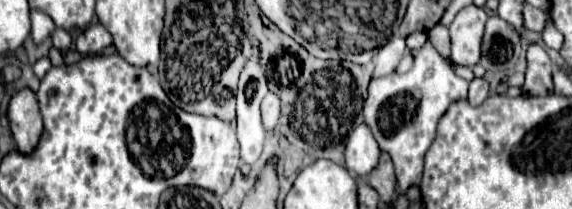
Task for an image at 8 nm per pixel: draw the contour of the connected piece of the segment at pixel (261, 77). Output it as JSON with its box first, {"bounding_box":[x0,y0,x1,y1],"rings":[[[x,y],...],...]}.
{"bounding_box":[237,36,267,164],"rings":[[[251,36],[253,56],[245,64],[237,88],[237,138],[241,144],[241,160],[253,164],[261,156],[265,130],[261,124],[261,100],[267,94],[267,78],[259,64],[259,42]]]}

